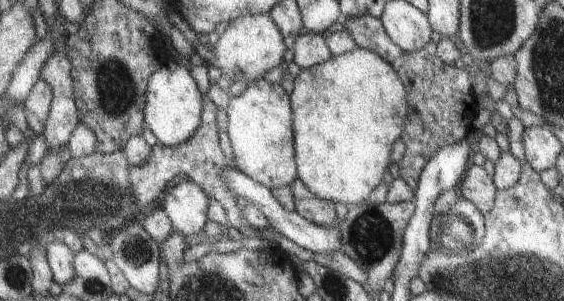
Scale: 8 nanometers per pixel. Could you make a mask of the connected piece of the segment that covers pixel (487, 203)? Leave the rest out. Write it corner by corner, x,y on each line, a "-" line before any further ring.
471,166
461,180
461,198
472,203
480,214
487,214
493,207
496,187
483,166

